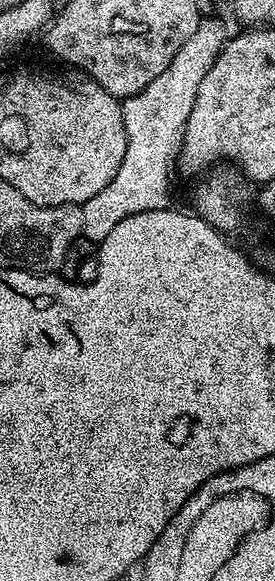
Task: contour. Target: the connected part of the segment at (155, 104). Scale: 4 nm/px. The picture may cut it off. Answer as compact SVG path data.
M201 17L194 36L186 40L186 44L182 44L182 48L173 56L167 68L158 76L154 76L154 80L150 80L150 84L146 84L142 92L123 99L122 116L126 124L128 143L126 156L122 156L122 168L118 168L118 176L114 176L114 180L110 180L110 184L106 184L106 188L102 188L98 196L90 196L90 200L86 200L80 206L83 235L89 237L90 240L97 244L104 242L106 236L114 232L115 226L122 224L122 220L126 220L126 216L134 216L138 212L169 209L168 193L172 190L172 182L168 177L172 174L172 166L174 170L177 165L180 148L184 145L184 133L188 127L190 112L194 108L194 100L198 96L198 84L202 84L206 72L210 72L214 60L220 55L230 37L228 25L229 23L222 17Z

